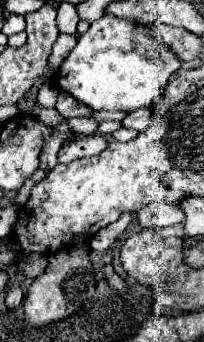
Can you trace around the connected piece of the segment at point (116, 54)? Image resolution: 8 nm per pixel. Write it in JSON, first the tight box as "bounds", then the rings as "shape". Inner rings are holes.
{"bounds":[55,16,181,112],"shape":[[[103,16],[95,20],[85,34],[79,36],[77,46],[67,54],[61,68],[57,70],[55,84],[67,94],[71,94],[83,106],[89,106],[91,110],[133,112],[143,106],[153,106],[165,92],[169,76],[177,72],[179,66],[181,66],[181,60],[173,56],[173,52],[169,52],[165,44],[149,36],[149,26],[139,26],[133,20],[125,20],[117,16]]]}

